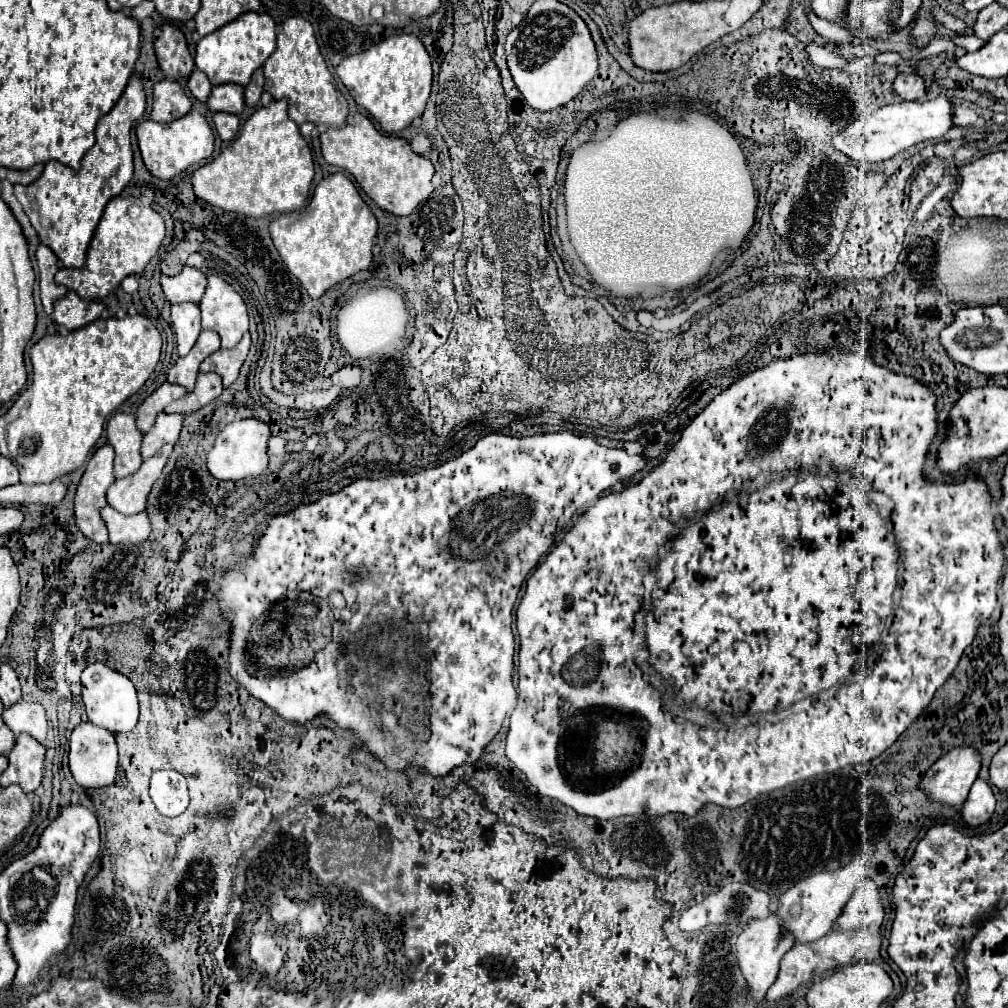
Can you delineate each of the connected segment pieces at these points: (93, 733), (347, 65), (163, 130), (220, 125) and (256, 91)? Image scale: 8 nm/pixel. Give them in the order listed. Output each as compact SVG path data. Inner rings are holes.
M84 722L76 726L70 734L68 764L70 764L70 772L74 780L82 788L102 788L112 784L116 778L116 766L118 766L118 748L114 742L114 734L92 722Z
M398 34L398 36L390 36L384 38L378 44L372 44L368 50L358 52L354 56L344 58L338 66L336 66L336 74L342 80L342 84L348 88L350 96L354 98L354 102L362 108L366 108L370 112L370 116L380 124L380 128L388 134L398 134L404 128L408 128L412 124L414 118L422 116L428 96L430 96L430 84L432 84L432 62L430 56L424 48L424 44L420 42L418 36L414 34Z
M190 110L190 114L170 124L156 124L152 120L140 122L136 126L136 138L138 138L138 148L142 154L144 166L150 170L154 178L160 178L160 180L170 180L178 176L188 166L208 160L214 152L214 132L208 126L206 118L196 110Z
M216 112L212 116L212 120L214 120L214 128L216 128L216 132L218 132L218 136L220 136L222 142L230 142L230 140L236 138L238 128L240 128L238 116L224 114L224 112Z
M256 70L252 74L252 80L244 88L244 92L246 92L246 106L256 106L260 102L260 94L264 92L264 74L262 74L262 70Z

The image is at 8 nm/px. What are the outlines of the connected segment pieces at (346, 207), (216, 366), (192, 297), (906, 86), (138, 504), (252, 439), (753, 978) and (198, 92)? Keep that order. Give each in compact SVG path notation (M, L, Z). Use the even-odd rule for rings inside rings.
M332 174L320 180L320 184L314 188L314 196L308 206L302 208L302 214L280 214L276 216L270 226L272 242L282 258L282 262L288 266L288 270L298 278L298 282L306 288L310 298L320 298L328 288L336 286L338 282L350 278L352 274L360 270L368 270L372 264L372 244L378 232L378 222L368 210L368 206L362 202L356 186L352 180L348 180L344 174Z
M244 334L244 338L238 342L238 346L230 348L230 350L218 350L214 354L210 354L202 364L200 364L200 372L216 372L220 374L224 388L228 388L236 378L238 372L246 360L250 348L250 334Z
M184 266L182 272L176 276L162 276L160 284L170 304L182 304L182 302L198 304L206 290L206 276L196 268Z
M898 74L894 80L894 92L904 100L922 100L926 98L924 80L916 74Z
M162 446L152 458L144 460L142 466L136 470L136 474L126 476L122 480L116 480L106 494L106 502L122 512L122 514L136 514L146 510L146 496L152 490L152 484L160 476L162 468L168 462L168 456L172 452L172 446Z
M256 418L234 420L216 436L216 442L206 458L206 466L216 480L234 480L236 482L236 480L244 480L244 478L256 478L268 468L268 454L266 454L268 438L270 438L268 424L264 424Z
M774 910L764 920L752 920L744 926L744 932L738 936L738 942L736 942L736 956L738 956L740 970L750 986L750 998L756 1004L760 1004L764 1000L766 990L774 984L774 980L778 976L780 960L782 960L784 952L790 950L792 946L794 946L792 938L788 938L788 934L780 934L780 918L776 918Z
M192 70L192 74L188 76L188 88L192 92L194 98L198 98L200 102L206 102L206 98L210 96L210 90L212 90L212 84L208 82L208 78L200 72L200 70Z

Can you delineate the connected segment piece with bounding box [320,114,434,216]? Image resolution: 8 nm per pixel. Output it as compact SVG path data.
M356 114L352 124L342 128L328 128L322 132L320 150L328 164L348 170L360 188L368 194L368 198L394 216L412 214L416 206L422 204L434 190L432 162L420 154L414 154L404 138L388 136L376 130L374 124L362 114Z

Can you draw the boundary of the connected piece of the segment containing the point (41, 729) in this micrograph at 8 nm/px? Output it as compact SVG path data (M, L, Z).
M16 702L4 710L4 722L14 734L30 734L40 744L46 744L46 714L40 704Z

